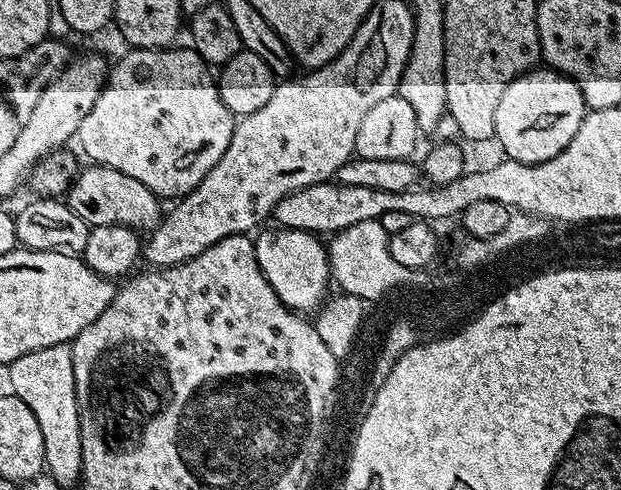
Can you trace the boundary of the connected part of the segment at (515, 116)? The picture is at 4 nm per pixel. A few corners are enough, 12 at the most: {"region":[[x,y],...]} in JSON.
{"region":[[553,69],[513,79],[496,108],[505,158],[543,163],[588,110]]}

